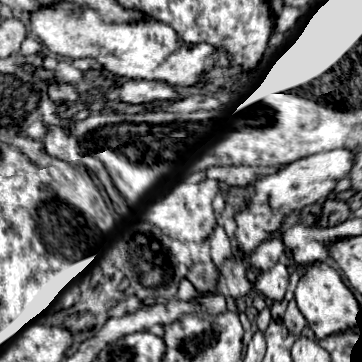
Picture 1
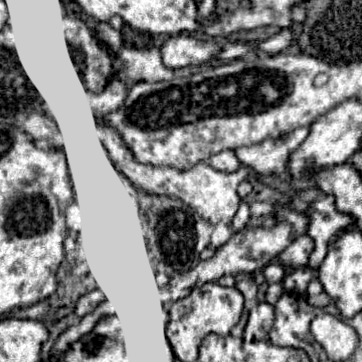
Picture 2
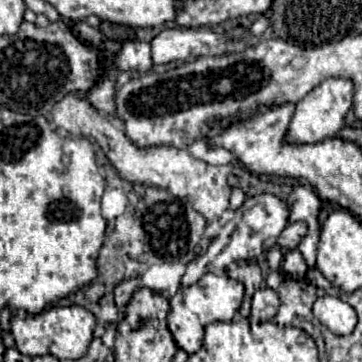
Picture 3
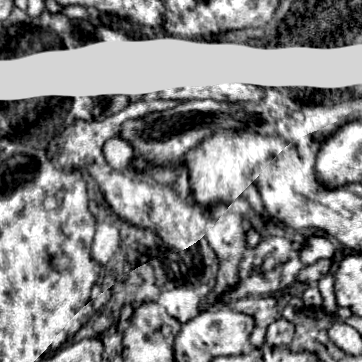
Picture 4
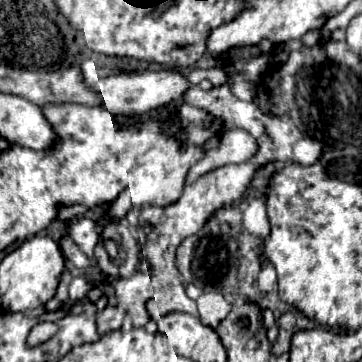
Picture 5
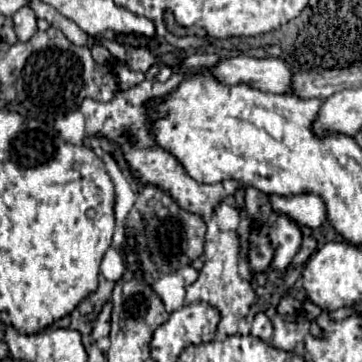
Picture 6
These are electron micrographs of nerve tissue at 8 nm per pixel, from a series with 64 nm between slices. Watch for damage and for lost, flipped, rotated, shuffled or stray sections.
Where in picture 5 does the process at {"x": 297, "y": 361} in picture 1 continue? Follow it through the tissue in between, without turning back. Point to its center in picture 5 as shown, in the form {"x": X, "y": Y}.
{"x": 39, "y": 334}

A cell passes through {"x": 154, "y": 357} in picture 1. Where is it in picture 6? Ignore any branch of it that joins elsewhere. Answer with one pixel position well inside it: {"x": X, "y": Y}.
{"x": 136, "y": 312}

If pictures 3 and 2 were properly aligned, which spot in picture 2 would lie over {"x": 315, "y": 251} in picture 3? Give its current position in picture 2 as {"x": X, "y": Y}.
{"x": 319, "y": 269}

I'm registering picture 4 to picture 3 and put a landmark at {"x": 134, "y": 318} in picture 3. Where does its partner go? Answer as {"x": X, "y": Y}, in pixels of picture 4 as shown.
{"x": 141, "y": 337}

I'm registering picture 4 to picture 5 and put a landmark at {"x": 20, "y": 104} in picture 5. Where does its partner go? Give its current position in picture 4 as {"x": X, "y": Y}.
{"x": 349, "y": 130}

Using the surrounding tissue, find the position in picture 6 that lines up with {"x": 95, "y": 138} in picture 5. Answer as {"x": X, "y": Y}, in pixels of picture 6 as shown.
{"x": 271, "y": 131}

